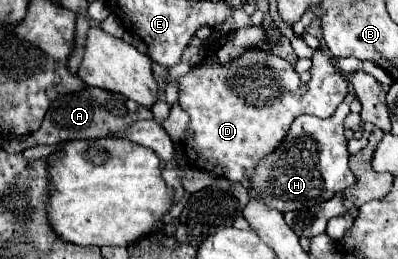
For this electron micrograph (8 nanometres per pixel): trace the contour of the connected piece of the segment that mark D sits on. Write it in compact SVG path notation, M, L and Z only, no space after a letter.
M248 48L228 64L220 64L216 50L208 50L204 60L186 76L176 80L180 106L188 112L190 124L184 134L186 156L198 170L242 182L250 190L250 176L260 158L274 152L286 136L292 120L300 114L328 118L348 94L344 76L336 70L331 55L315 51L317 60L308 91L302 96L294 92L304 84L284 58L260 48Z

